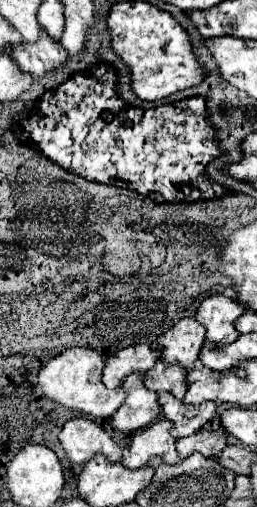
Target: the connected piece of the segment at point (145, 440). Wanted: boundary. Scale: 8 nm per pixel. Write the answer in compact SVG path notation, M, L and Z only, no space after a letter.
M160 419L160 421L152 423L150 427L134 433L130 447L128 447L130 453L126 453L122 457L122 463L130 469L138 469L156 455L162 457L170 465L178 463L180 457L176 451L176 439L170 433L172 425L174 423L168 419Z

